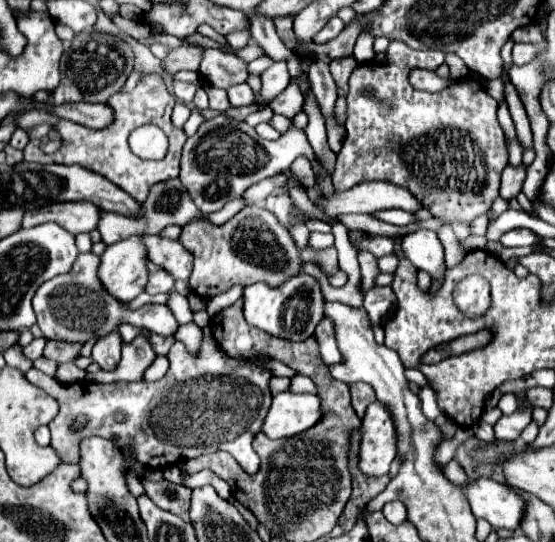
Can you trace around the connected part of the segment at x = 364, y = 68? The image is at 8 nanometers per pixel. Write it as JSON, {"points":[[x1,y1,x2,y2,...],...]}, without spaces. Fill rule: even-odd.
{"points":[[390,41,388,45,388,51,384,53,382,59,376,59,376,61,370,61,370,63,360,63,352,75,350,75,350,93,346,97,346,103,352,103,350,105,350,127,346,129,346,141,344,141,344,147,338,155,338,161,336,161,336,171,334,171,334,189,338,191,344,191,344,189,350,189,354,187,358,181,400,181,400,185,410,185,410,187,430,187,430,193,446,193,446,205,450,207,462,207,462,213,464,217,478,217,478,215,484,215,492,203,498,199,498,189,500,189,500,175,504,171,504,167,508,165,508,151,506,151,506,145,504,145,504,133,498,125,498,119,496,119,496,107,498,107,498,101,492,99,486,89,474,81,474,79,458,79,456,83,452,83,448,89,440,91,440,93,428,93,428,91,418,91,410,85,408,81,408,75,412,69,428,69,428,71,436,71,440,65,444,63,444,57,440,51,416,51,416,49,410,49,406,47,406,43,398,43,398,41],[364,89,372,89,374,95,376,95,376,101,374,99,366,99,362,95],[384,103,390,107,390,111,384,111]]}

